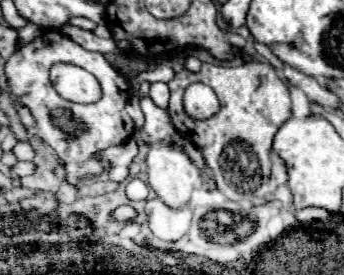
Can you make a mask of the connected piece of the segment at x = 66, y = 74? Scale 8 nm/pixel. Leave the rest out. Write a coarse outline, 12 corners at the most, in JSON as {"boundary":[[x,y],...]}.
{"boundary":[[53,65],[51,83],[63,99],[95,103],[99,81],[77,65]]}

